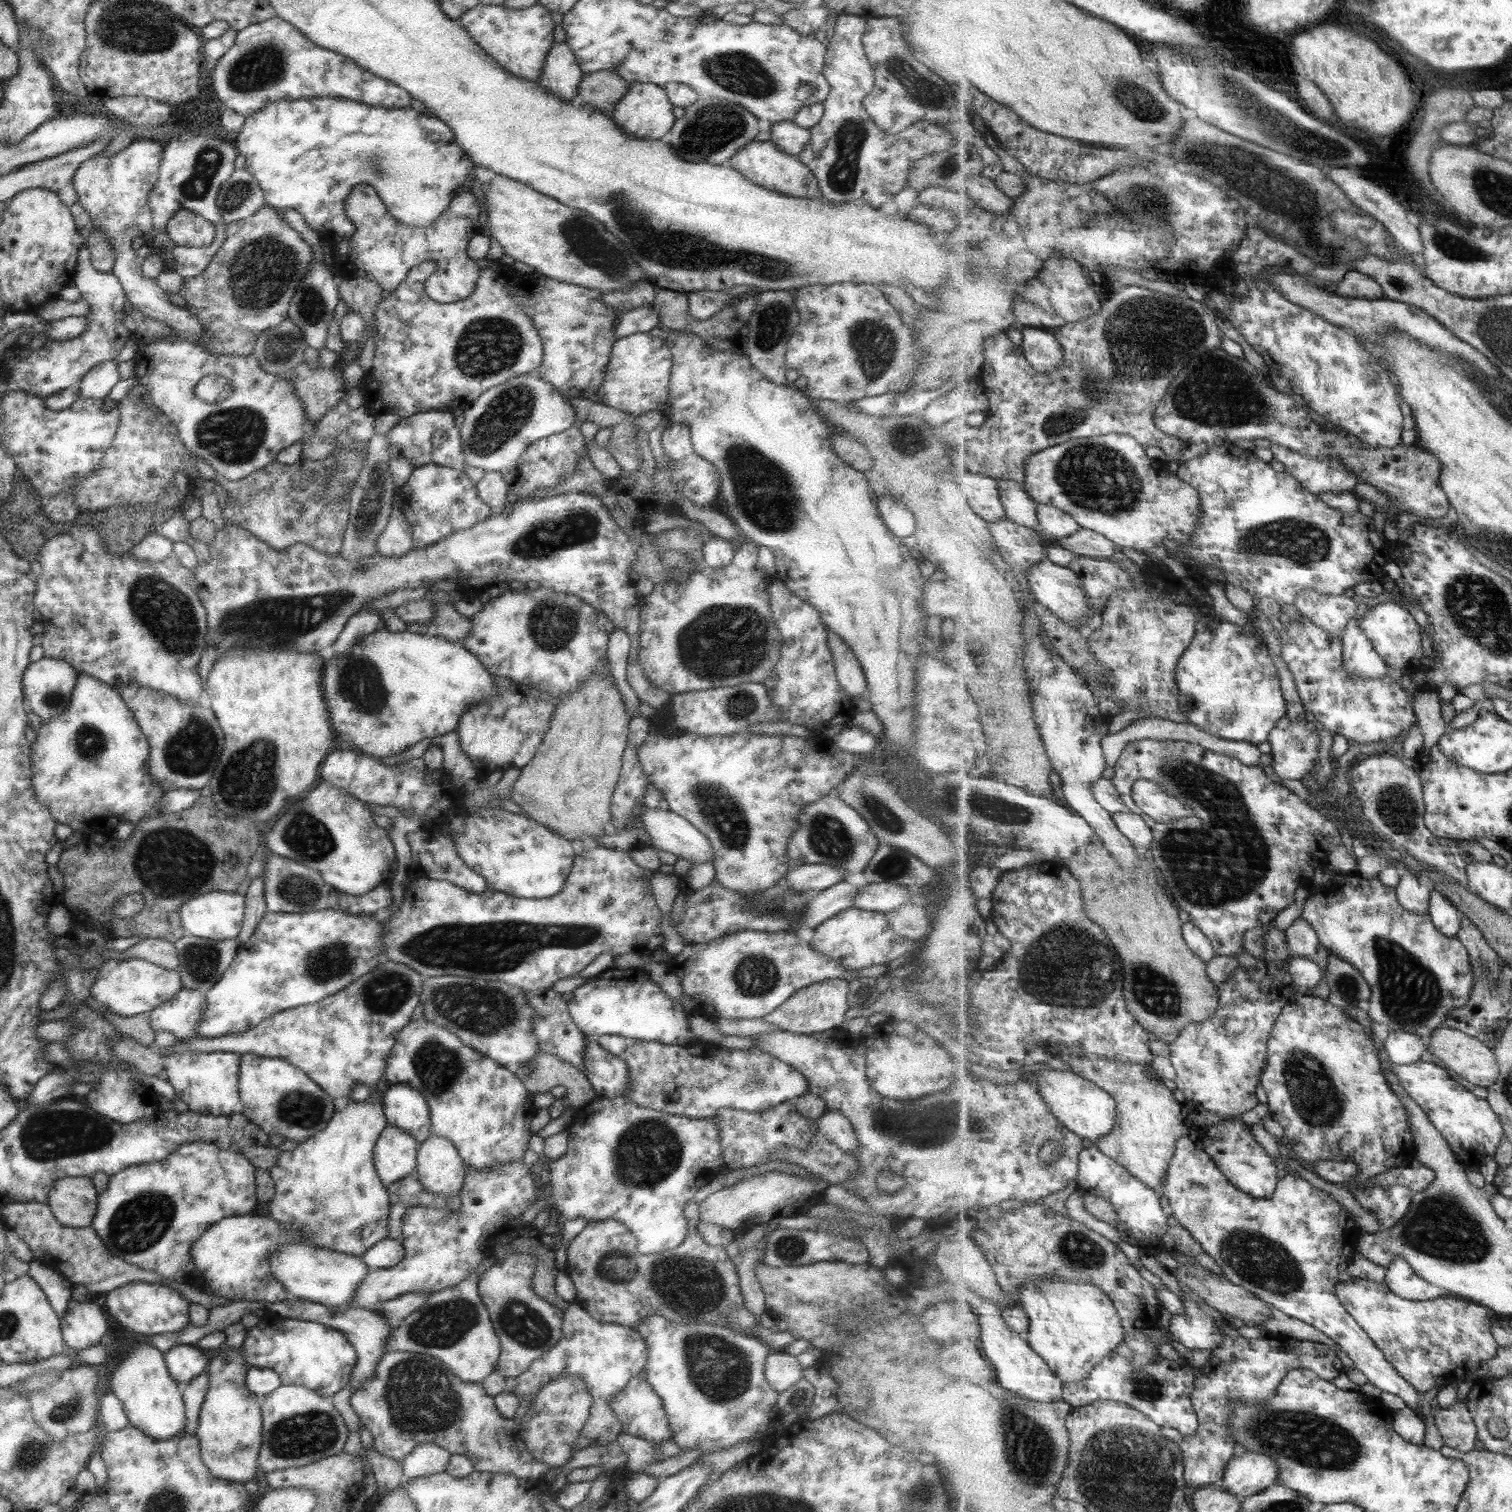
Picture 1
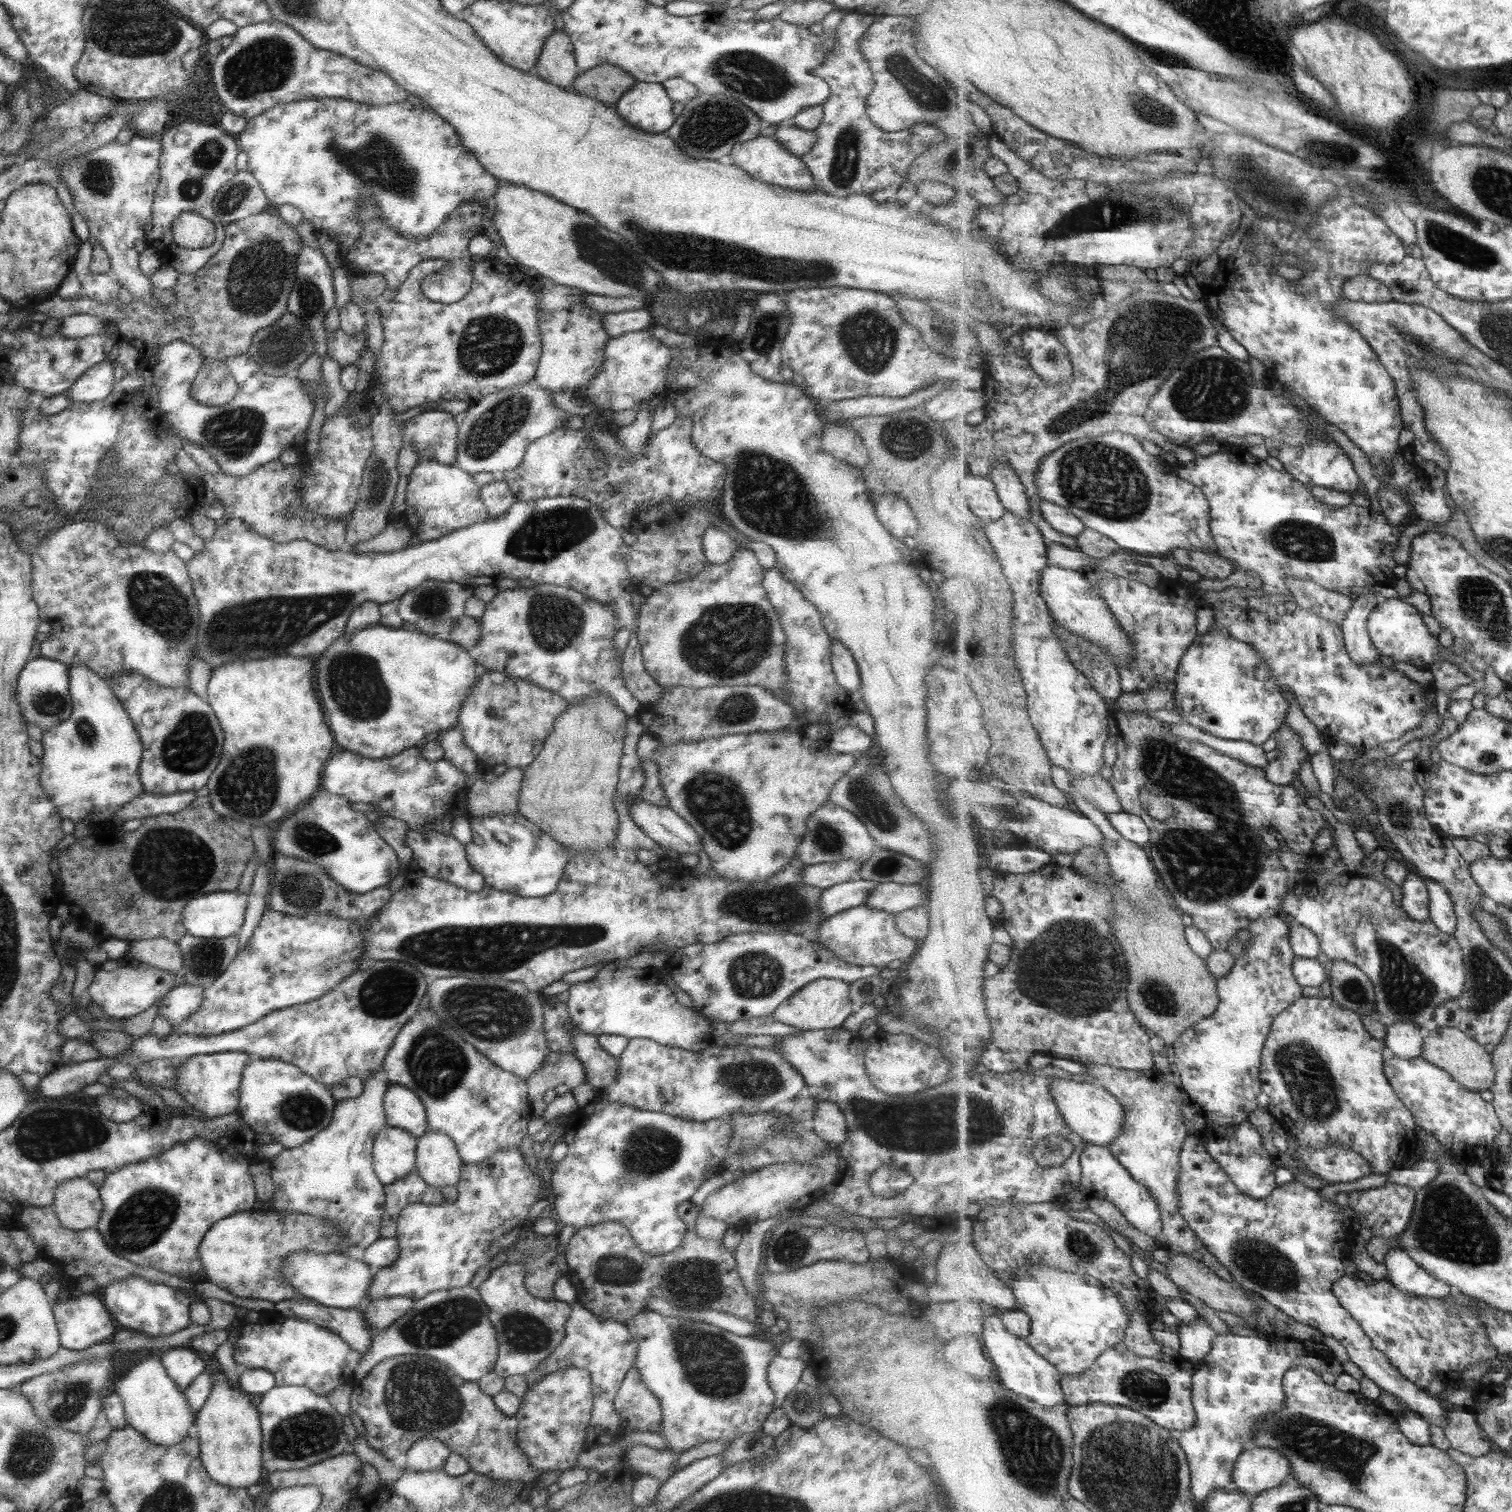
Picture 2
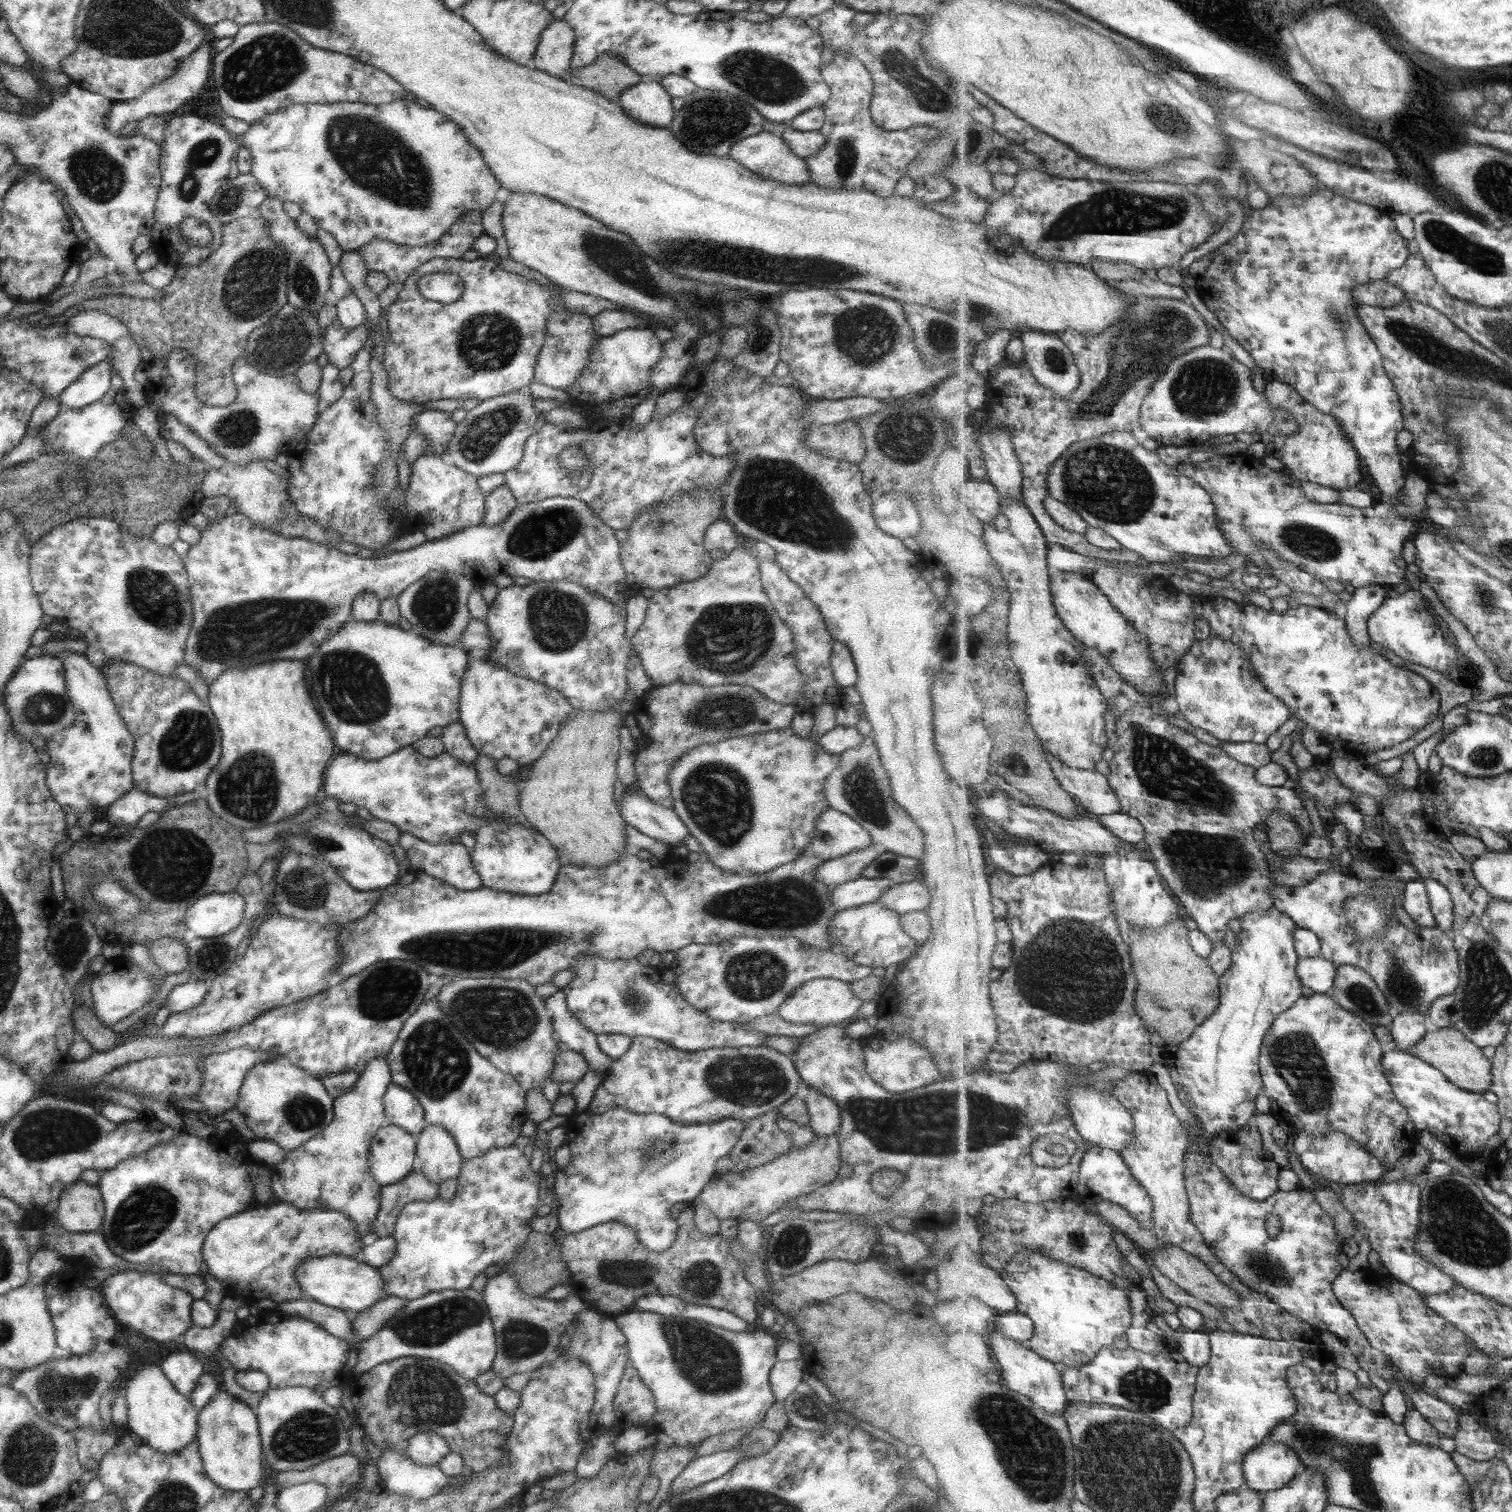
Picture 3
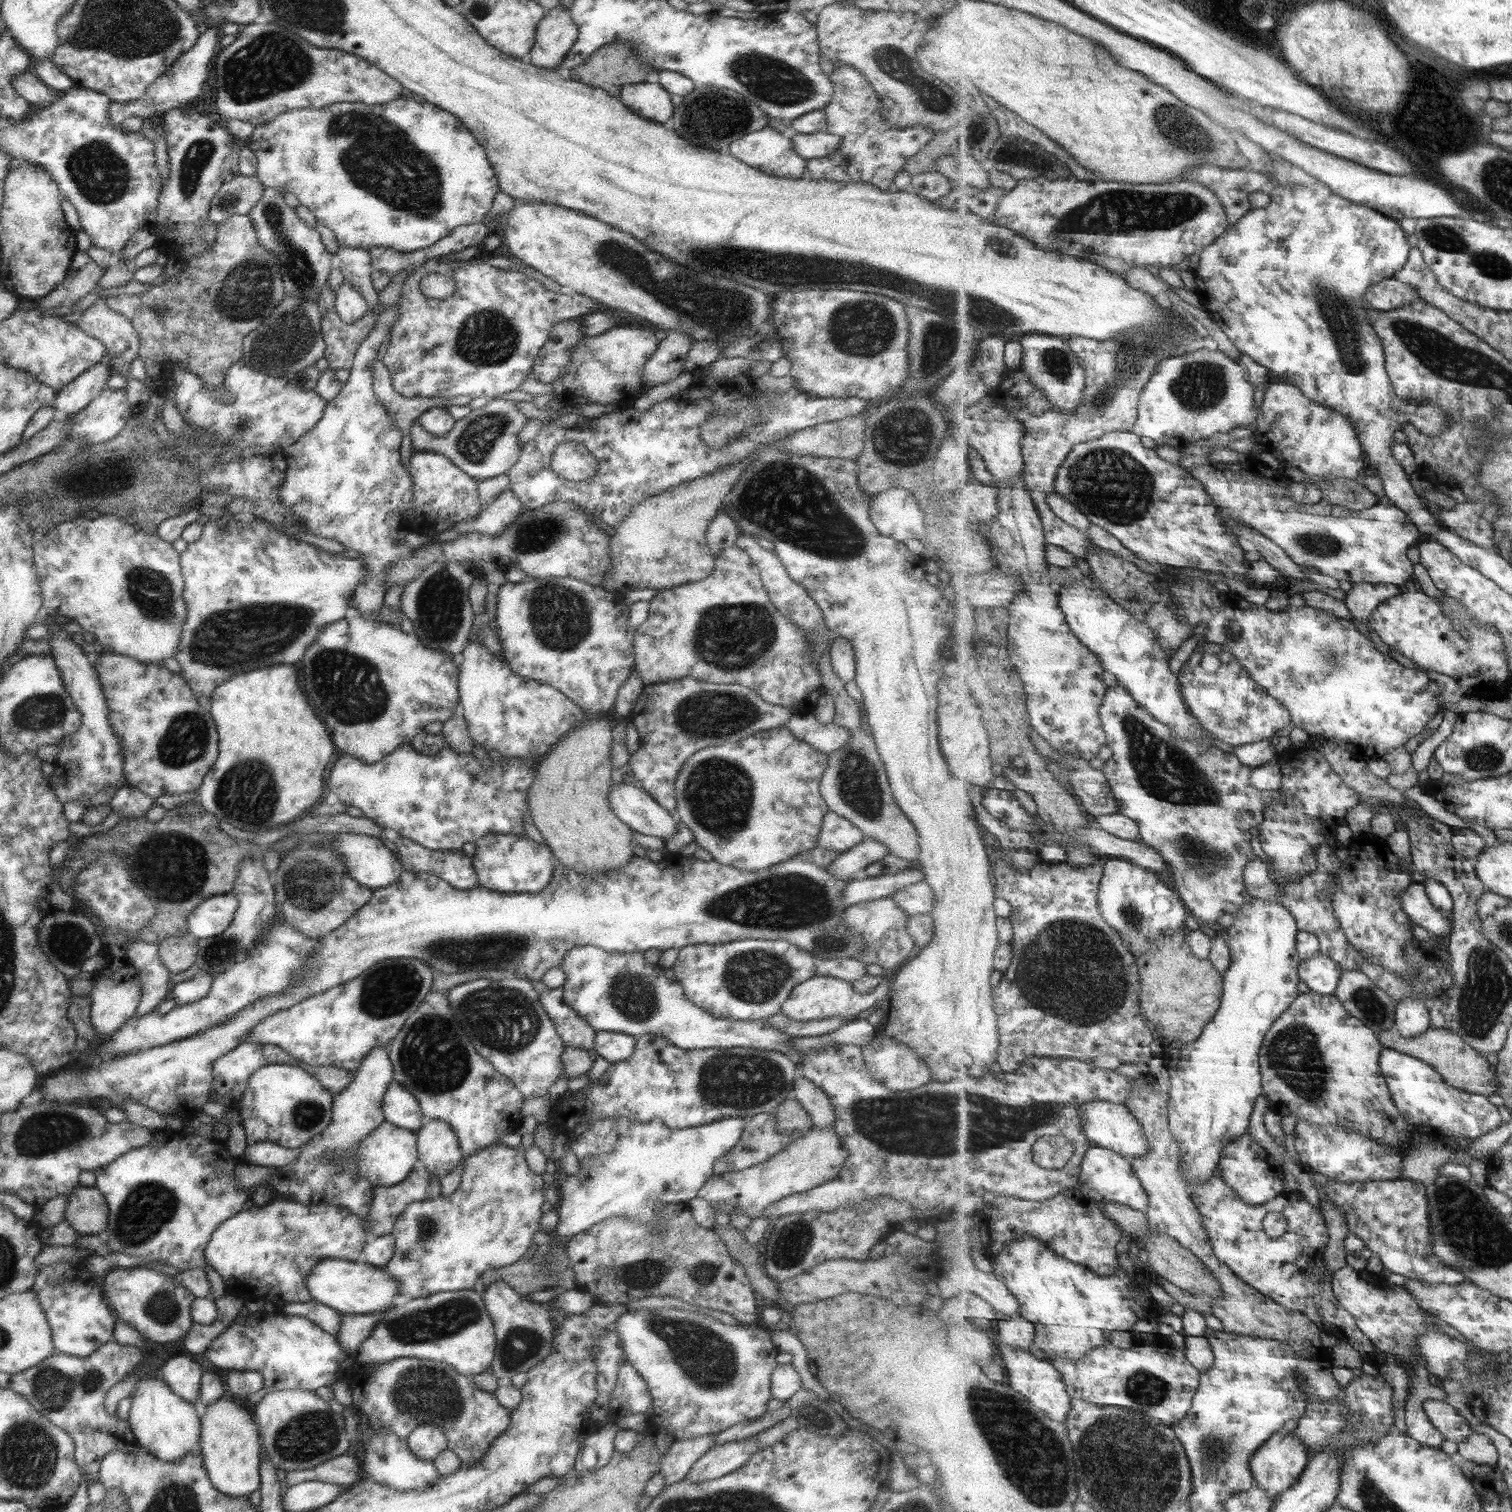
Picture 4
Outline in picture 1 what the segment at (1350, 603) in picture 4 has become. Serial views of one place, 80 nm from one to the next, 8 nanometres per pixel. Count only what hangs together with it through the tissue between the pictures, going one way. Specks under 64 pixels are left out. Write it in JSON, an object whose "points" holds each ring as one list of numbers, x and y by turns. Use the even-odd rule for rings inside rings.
{"points":[[1366,605,1358,606,1356,618,1349,621,1341,637,1344,645,1346,670,1354,673,1354,678,1381,678,1387,674,1389,665,1375,650,1363,633,1362,618,1370,611]]}

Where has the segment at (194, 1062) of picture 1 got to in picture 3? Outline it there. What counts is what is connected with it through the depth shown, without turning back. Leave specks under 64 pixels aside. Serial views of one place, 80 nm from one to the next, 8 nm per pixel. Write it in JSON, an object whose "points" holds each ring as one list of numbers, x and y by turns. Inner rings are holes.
{"points":[[248,1047,233,1048,223,1053,209,1054,203,1060,203,1074,201,1074,201,1084,199,1084,199,1092,195,1093,196,1100,203,1104,203,1108,207,1116,222,1116,225,1111,236,1107,239,1096,239,1088,243,1084,243,1078,247,1070,251,1070,251,1066,255,1064,263,1064,263,1062,273,1062,277,1058,275,1053,259,1053,251,1051]]}

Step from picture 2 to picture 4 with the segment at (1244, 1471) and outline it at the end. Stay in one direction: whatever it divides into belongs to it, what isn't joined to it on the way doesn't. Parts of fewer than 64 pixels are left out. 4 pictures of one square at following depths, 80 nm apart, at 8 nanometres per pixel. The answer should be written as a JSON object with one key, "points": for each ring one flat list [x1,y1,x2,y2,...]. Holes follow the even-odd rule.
{"points":[[1296,1423,1278,1430,1269,1441,1257,1449,1250,1460,1251,1472,1254,1474,1256,1486,1267,1490,1270,1496,1276,1496,1290,1490,1302,1476,1311,1460,1311,1454,1307,1447,1294,1434,1294,1425]]}

